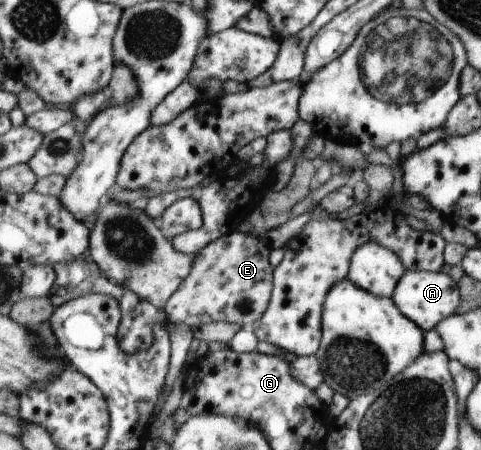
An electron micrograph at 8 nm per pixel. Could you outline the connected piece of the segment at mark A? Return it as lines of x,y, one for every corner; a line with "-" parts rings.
407,270
396,282
396,288
391,299
399,307
399,310
407,315
413,323
416,323
416,326
419,326
423,332
434,329
444,318
458,313
459,308
456,284
444,274
444,271
410,272

